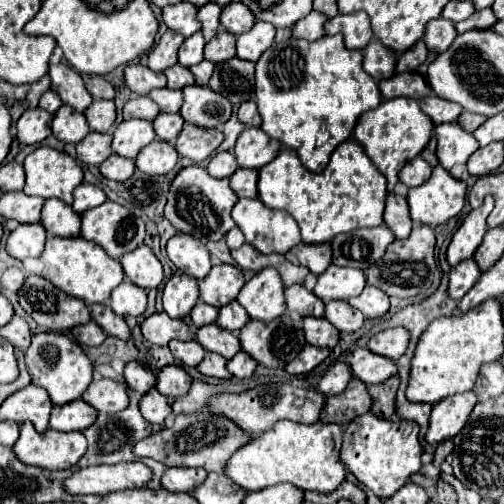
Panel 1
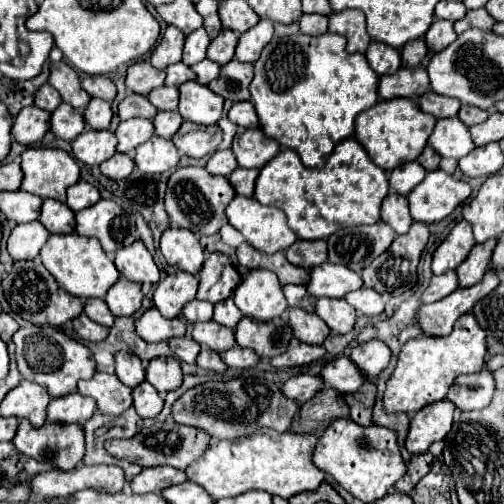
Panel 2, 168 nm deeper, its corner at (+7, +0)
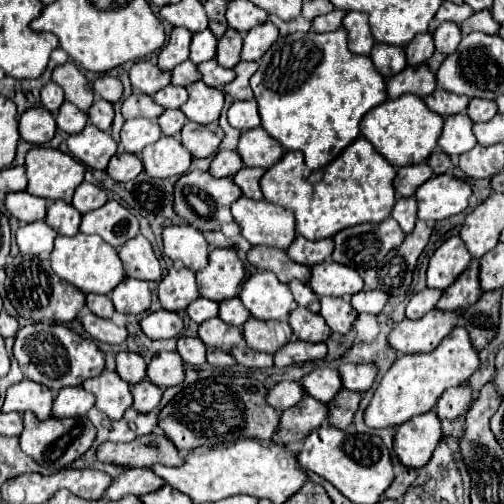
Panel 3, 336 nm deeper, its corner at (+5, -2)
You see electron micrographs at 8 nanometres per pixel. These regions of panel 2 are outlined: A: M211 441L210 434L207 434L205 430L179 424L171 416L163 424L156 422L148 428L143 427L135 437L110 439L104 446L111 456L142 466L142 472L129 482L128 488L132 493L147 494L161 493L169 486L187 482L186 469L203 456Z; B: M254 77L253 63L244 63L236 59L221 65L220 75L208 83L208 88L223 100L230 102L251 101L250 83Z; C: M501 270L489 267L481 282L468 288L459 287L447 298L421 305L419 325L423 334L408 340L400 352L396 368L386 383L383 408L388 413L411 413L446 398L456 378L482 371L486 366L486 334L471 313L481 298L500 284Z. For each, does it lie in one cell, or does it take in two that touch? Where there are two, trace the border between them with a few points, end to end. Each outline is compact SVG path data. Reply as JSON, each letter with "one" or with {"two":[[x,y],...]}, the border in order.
{"A":{"two":[[143,468],[165,464],[184,471]]},"B":"one","C":{"two":[[470,313],[464,313],[445,335],[423,334]]}}

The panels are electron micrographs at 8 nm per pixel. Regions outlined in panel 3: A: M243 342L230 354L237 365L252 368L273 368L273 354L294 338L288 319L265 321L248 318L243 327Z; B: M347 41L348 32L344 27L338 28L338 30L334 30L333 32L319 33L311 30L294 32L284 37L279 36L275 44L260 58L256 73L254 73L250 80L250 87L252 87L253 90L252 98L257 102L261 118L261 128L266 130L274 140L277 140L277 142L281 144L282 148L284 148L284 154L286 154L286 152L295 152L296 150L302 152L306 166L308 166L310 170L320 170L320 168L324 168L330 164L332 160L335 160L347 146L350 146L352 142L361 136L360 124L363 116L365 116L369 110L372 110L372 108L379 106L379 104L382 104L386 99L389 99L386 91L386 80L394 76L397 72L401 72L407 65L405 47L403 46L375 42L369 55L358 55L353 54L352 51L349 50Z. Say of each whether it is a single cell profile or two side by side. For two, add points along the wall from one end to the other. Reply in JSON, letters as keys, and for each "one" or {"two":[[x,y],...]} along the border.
{"A":{"two":[[244,340],[249,347],[272,355]]},"B":{"two":[[369,55],[374,67],[386,79]]}}

